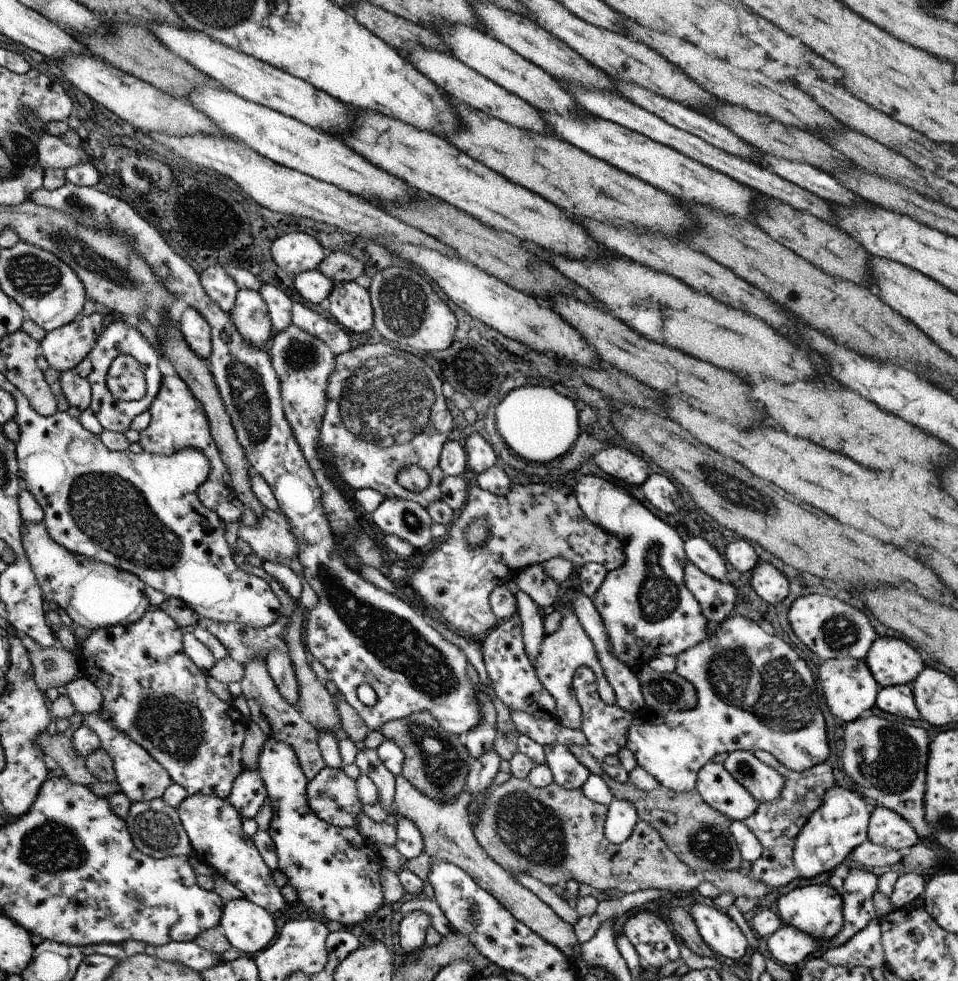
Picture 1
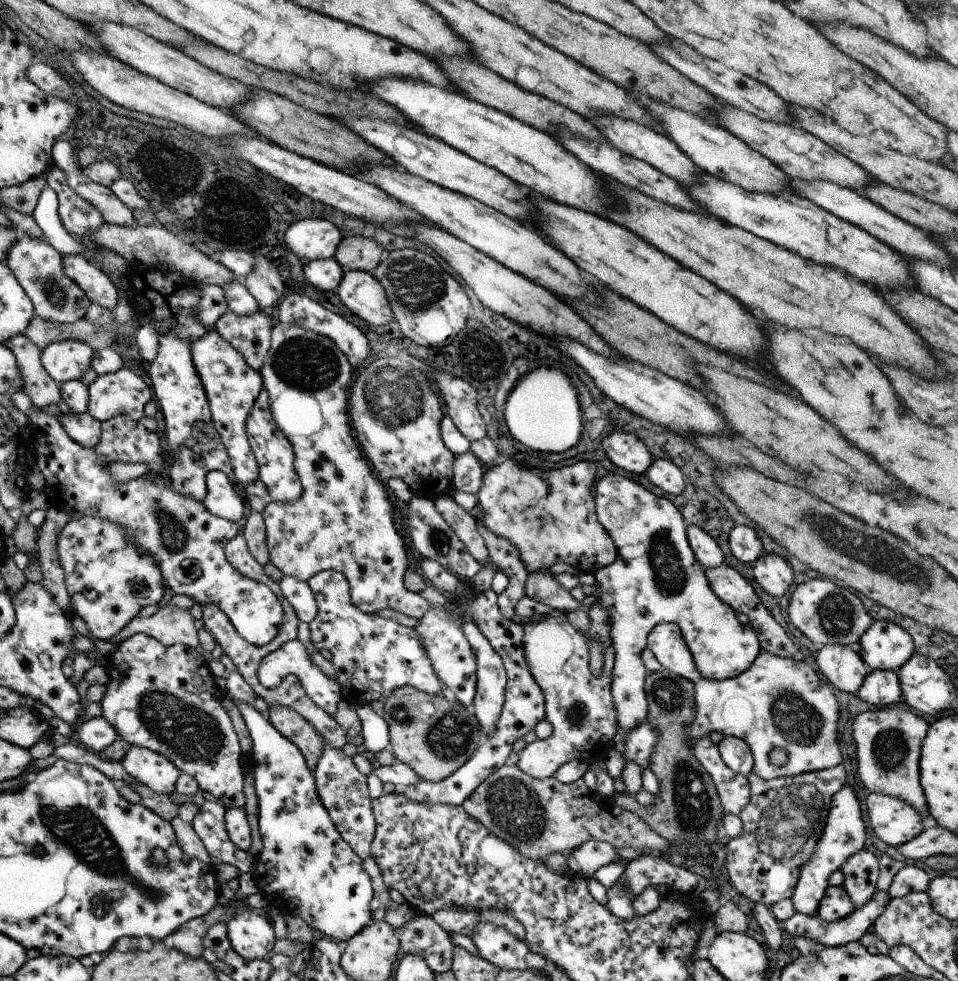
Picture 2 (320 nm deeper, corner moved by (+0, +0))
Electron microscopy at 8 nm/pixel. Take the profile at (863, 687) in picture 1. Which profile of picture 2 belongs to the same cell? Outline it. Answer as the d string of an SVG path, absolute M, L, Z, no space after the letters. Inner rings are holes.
M827 644L814 654L822 677L836 689L856 694L866 675L872 671L857 647Z

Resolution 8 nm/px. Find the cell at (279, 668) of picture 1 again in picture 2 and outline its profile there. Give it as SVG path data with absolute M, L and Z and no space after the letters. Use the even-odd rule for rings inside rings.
M325 742L324 752L312 770L316 776L317 791L322 804L329 811L341 837L364 861L371 855L371 844L375 839L375 816L371 803L367 777L363 775L342 750L332 748Z

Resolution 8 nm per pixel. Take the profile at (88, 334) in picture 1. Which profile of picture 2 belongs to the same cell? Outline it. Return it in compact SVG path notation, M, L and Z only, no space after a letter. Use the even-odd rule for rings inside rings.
M70 339L49 344L42 351L41 363L57 383L68 383L90 370L94 353L84 341Z

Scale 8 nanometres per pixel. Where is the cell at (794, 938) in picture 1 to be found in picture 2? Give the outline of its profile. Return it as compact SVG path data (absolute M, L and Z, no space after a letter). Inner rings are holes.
M877 890L875 895L860 908L855 908L846 918L836 922L821 920L817 915L796 913L784 921L784 928L792 936L807 936L824 946L844 946L859 941L873 922L884 912L891 896L887 890Z

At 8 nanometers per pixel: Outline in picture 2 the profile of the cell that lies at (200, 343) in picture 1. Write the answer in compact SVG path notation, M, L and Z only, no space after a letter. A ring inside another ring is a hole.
M215 328L208 331L192 346L193 363L197 367L201 381L205 385L213 409L213 419L221 441L228 450L233 462L236 482L245 486L260 478L260 468L257 464L256 453L249 443L248 418L259 392L265 388L265 383L258 371L246 362L245 358L226 339L216 332Z

